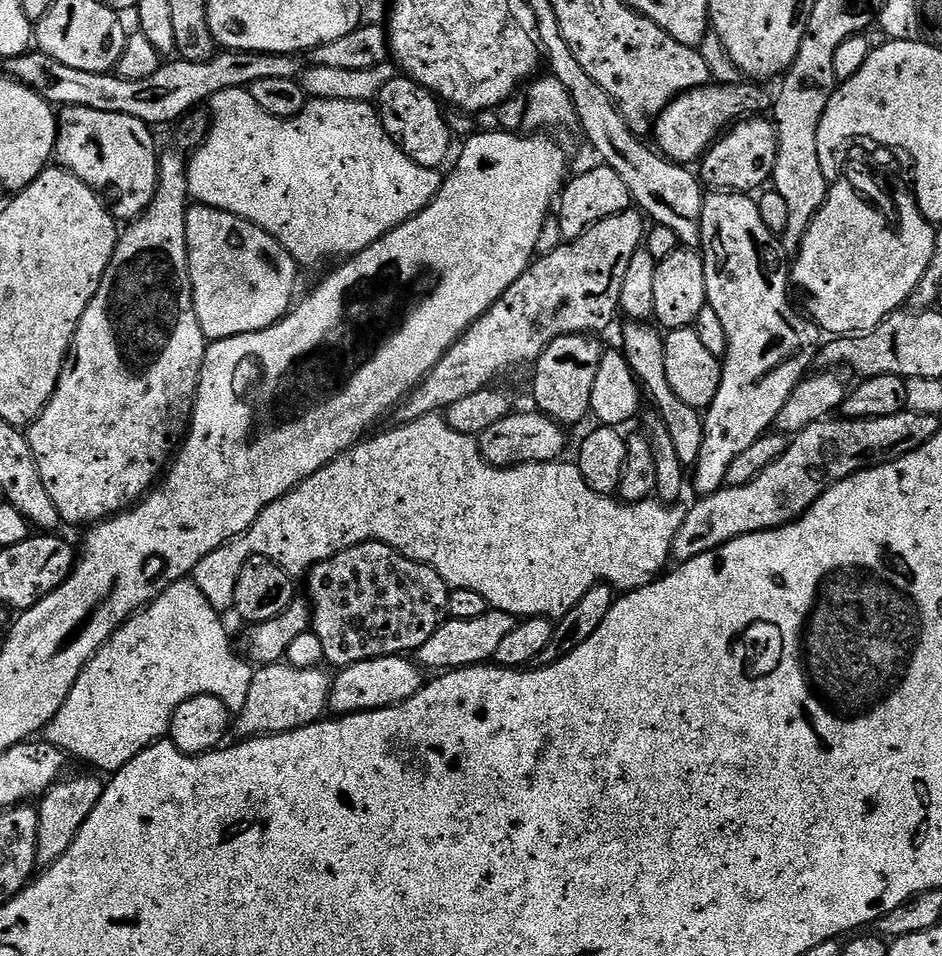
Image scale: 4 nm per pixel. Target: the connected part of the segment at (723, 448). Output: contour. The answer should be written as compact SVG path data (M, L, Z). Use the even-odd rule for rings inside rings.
M712 190L704 197L704 205L702 206L702 234L700 235L699 251L704 257L704 269L706 270L706 294L708 295L707 307L714 310L714 314L718 314L722 327L726 330L726 342L728 349L722 358L722 382L718 386L718 394L714 394L714 402L703 413L702 419L704 424L704 437L702 438L702 448L698 453L698 458L694 467L690 472L690 488L696 491L697 497L709 496L718 491L719 488L725 487L724 479L726 478L726 470L730 470L730 462L734 462L734 458L738 458L738 454L742 454L750 446L754 446L756 439L765 435L775 425L778 418L778 410L782 410L782 406L786 406L786 402L790 398L790 394L794 394L794 386L798 386L805 376L809 375L810 369L816 364L816 353L822 347L821 329L817 328L815 323L807 315L799 316L792 309L792 304L788 301L788 284L790 288L790 264L786 259L784 245L778 239L777 233L766 230L766 222L762 222L762 214L758 214L758 206L756 200L751 195L743 192L726 192L723 190Z

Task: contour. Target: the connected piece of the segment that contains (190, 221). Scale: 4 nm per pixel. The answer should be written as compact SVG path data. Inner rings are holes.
M193 203L186 214L186 246L194 310L205 340L261 332L284 319L293 307L296 260L270 234L249 220Z

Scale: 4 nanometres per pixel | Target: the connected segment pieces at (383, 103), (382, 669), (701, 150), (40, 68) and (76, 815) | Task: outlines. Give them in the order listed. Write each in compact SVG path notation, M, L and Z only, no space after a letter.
M400 74L382 88L378 95L378 111L386 134L390 134L392 141L403 148L411 160L418 162L418 166L433 170L441 167L439 164L447 158L448 151L452 148L454 133L448 127L445 109L437 97Z
M407 655L383 656L341 668L332 676L332 689L328 695L328 708L336 716L352 716L355 712L373 712L375 708L388 708L410 699L424 687L425 673L419 663Z
M709 82L701 86L701 88L683 92L675 100L671 100L662 110L660 117L656 119L654 137L656 136L657 145L655 144L655 147L673 164L688 166L693 162L699 161L704 153L720 139L722 133L729 126L737 123L741 118L747 117L749 114L767 113L767 108L769 111L773 107L773 93L771 91L768 93L764 88L767 87L761 86L756 82L741 82L739 84Z
M29 50L21 56L10 56L3 61L3 71L19 84L25 84L36 92L47 104L60 108L82 106L90 110L102 110L106 114L130 114L149 126L156 124L175 125L197 106L212 99L222 90L235 88L251 89L254 82L262 78L297 79L305 71L303 55L286 52L234 52L217 51L208 60L190 62L173 59L173 64L161 63L150 78L127 80L112 72L87 72L65 66L58 58L50 58L45 52Z
M91 771L80 772L77 776L65 775L51 784L38 801L38 838L36 839L36 863L40 866L53 864L74 842L78 830L86 826L86 818L94 814L94 806L98 806L98 798L102 798L105 781Z

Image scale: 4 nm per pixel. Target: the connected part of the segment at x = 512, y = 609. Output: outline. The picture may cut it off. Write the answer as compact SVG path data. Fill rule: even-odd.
M443 415L423 416L409 424L392 426L389 432L384 432L381 436L373 435L365 438L359 444L355 444L348 452L341 454L336 460L332 460L323 468L318 470L306 482L302 482L294 490L290 490L278 502L268 504L262 514L244 531L243 536L237 536L230 544L224 544L214 554L206 554L202 562L198 562L194 573L194 579L198 590L206 598L206 602L214 611L221 614L227 613L232 608L232 595L234 586L238 582L238 574L242 566L252 556L261 556L267 560L273 560L282 570L286 570L293 578L303 577L309 568L315 564L322 563L323 560L330 560L338 555L342 550L353 548L355 544L364 544L368 540L377 540L383 544L389 544L394 550L398 550L406 558L422 562L430 566L448 584L449 589L461 588L462 590L475 590L477 594L482 594L486 598L489 609L505 612L517 618L531 618L533 616L543 616L553 622L565 616L578 602L582 602L582 594L590 590L596 584L610 584L613 589L621 593L633 592L636 588L641 588L652 583L665 571L672 555L674 538L678 530L682 530L682 522L686 518L688 508L683 503L677 502L671 506L655 499L639 500L633 504L626 504L611 496L603 496L590 486L582 478L580 469L575 463L553 462L551 464L517 464L510 468L493 468L491 464L485 464L480 453L479 443L475 439L453 434L448 426L447 419ZM483 476L488 476L488 484L483 480Z

